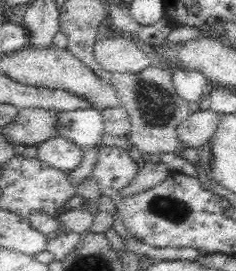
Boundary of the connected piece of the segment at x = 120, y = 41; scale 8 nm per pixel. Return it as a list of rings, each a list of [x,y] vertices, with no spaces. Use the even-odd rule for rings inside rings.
[[[114,35],[95,41],[92,53],[100,68],[114,76],[136,73],[153,65],[151,58],[135,44],[135,38],[129,36]]]

